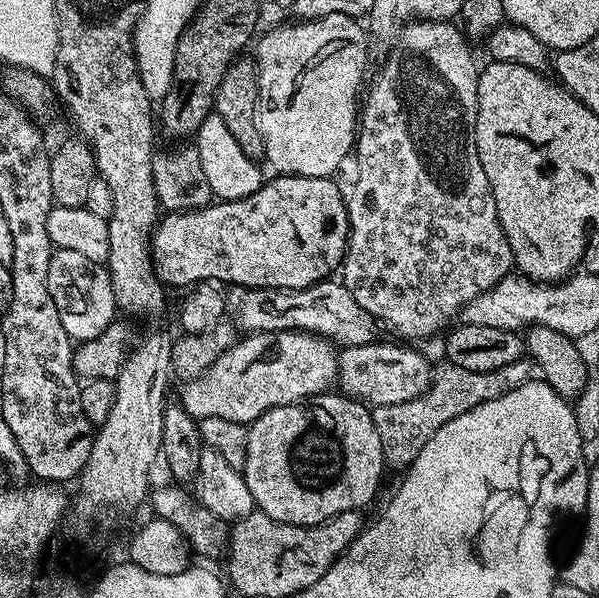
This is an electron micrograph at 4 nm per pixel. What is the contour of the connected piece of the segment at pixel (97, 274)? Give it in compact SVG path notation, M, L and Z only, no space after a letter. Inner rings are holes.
M55 249L52 263L48 263L48 291L52 291L52 303L56 303L56 311L60 311L60 323L64 323L71 342L96 339L96 335L116 320L110 270L105 264L80 255L80 251Z

